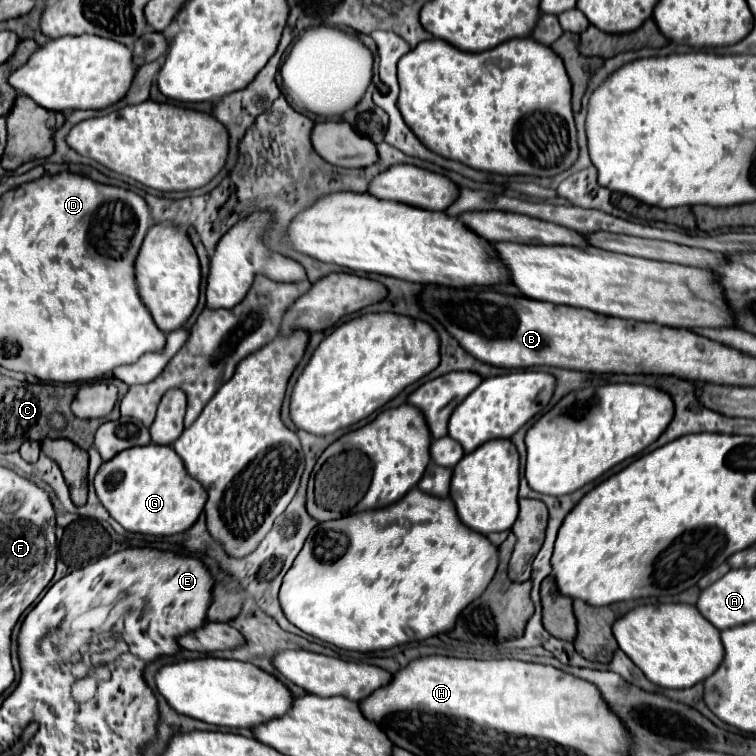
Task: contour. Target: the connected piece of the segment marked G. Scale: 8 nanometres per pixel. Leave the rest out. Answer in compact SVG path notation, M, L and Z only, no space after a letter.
M156 444L124 450L104 462L96 472L94 488L116 522L130 532L152 536L172 536L188 530L198 520L208 500L206 490L198 480L188 476L184 462L174 448Z

